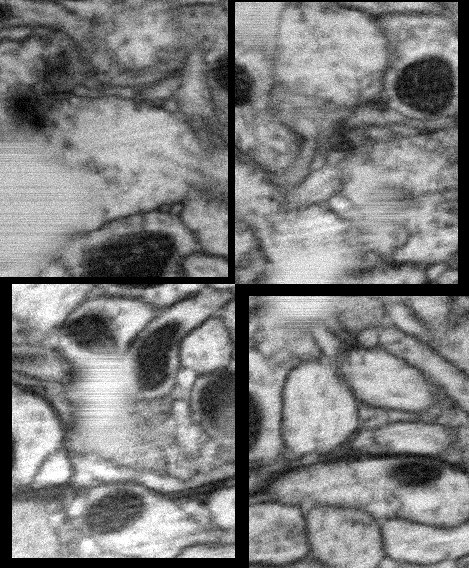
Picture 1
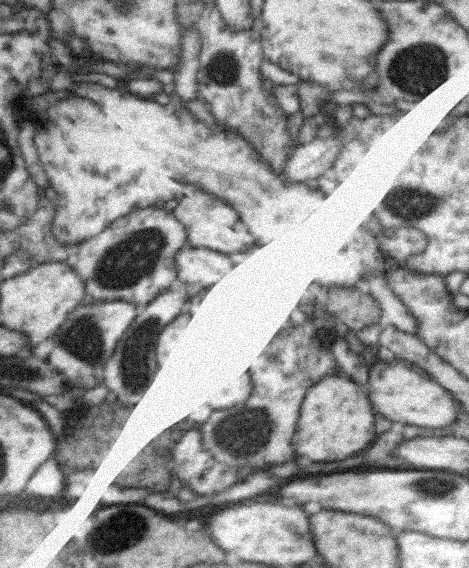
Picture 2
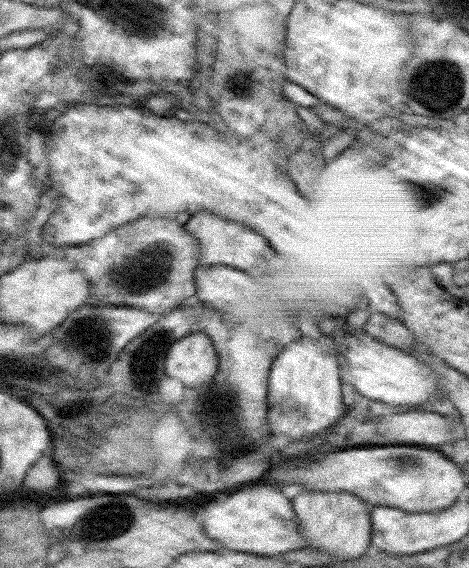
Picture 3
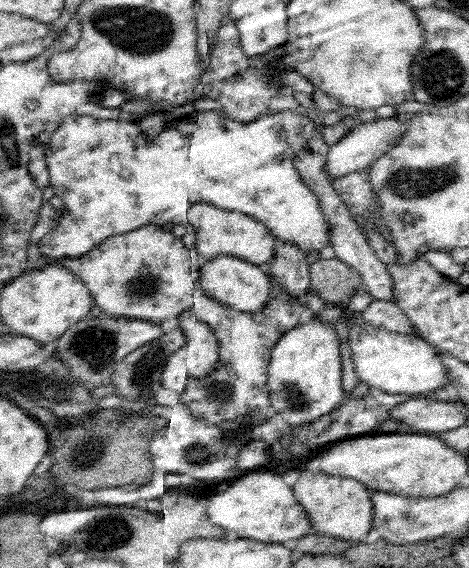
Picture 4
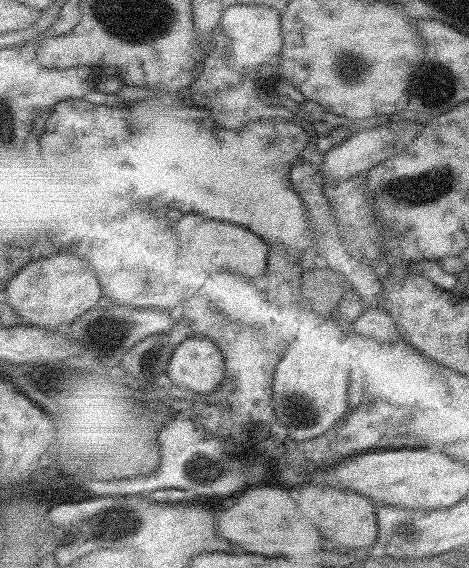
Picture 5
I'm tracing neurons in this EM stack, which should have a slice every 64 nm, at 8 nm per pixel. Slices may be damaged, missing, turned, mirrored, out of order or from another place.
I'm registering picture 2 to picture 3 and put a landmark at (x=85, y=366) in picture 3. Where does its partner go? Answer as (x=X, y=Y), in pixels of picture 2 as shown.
(x=85, y=365)

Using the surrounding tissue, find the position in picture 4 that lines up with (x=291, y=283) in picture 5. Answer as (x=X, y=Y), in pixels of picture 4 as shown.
(x=298, y=273)

